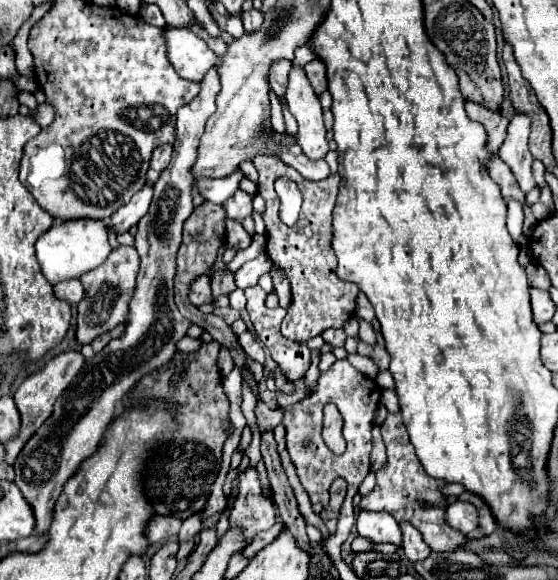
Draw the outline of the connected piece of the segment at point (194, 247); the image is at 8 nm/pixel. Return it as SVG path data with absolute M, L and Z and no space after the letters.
M202 202L200 206L196 206L194 214L188 218L188 222L184 224L184 238L182 238L182 246L178 250L178 258L176 258L176 276L174 276L174 302L178 306L178 310L184 314L184 318L188 318L190 322L198 324L200 328L204 328L214 340L218 340L222 346L234 346L236 336L230 330L230 326L224 320L206 320L206 314L202 314L196 306L192 306L188 302L188 290L190 284L202 276L208 274L210 268L214 266L220 246L226 240L226 212L222 206L214 204L214 202Z

